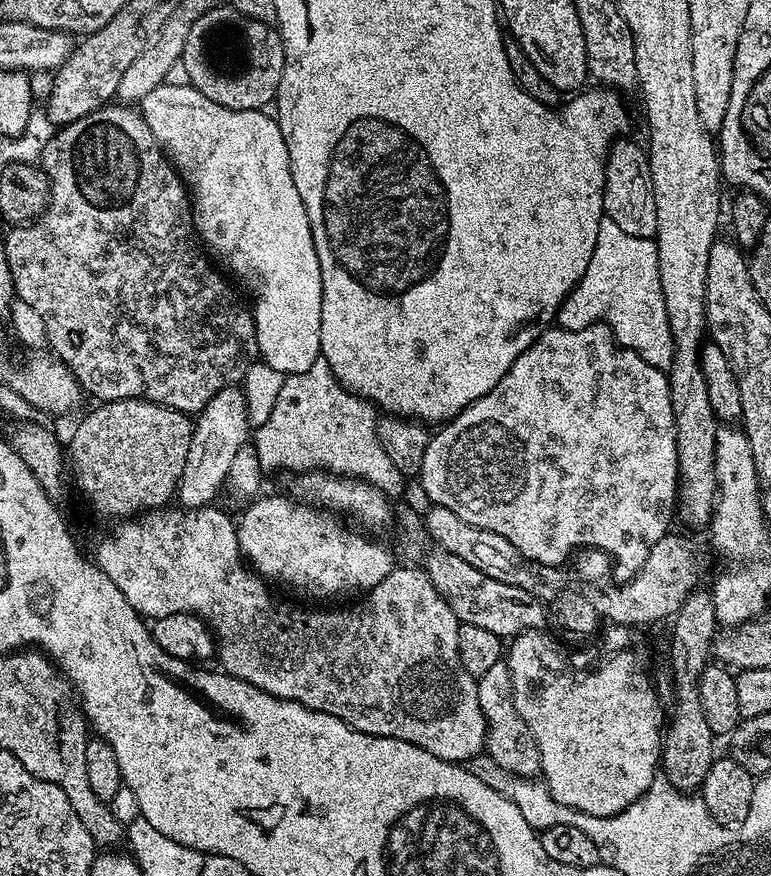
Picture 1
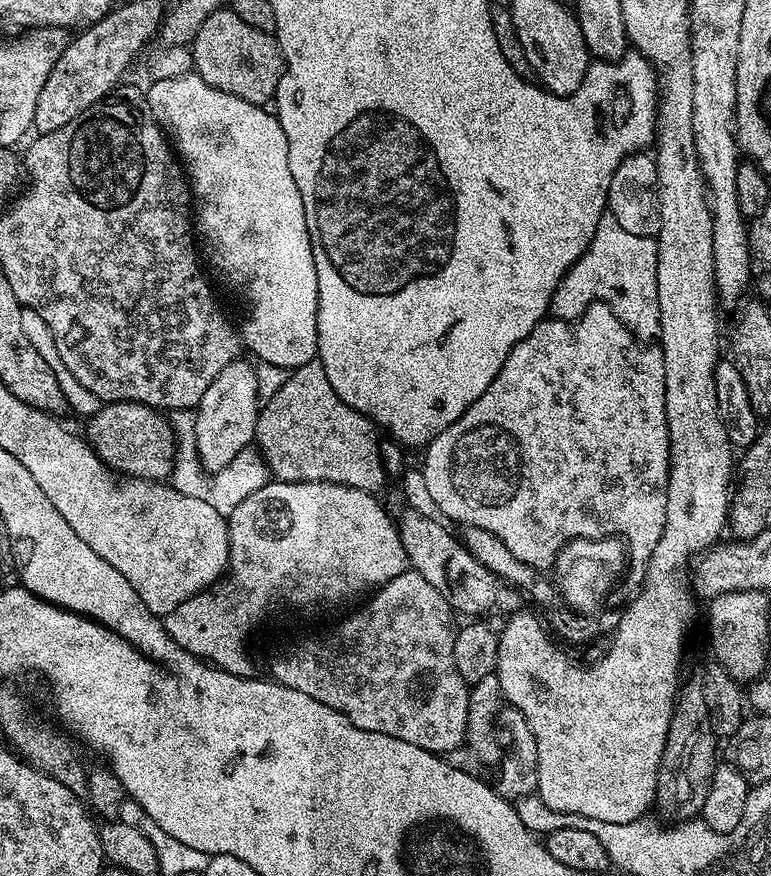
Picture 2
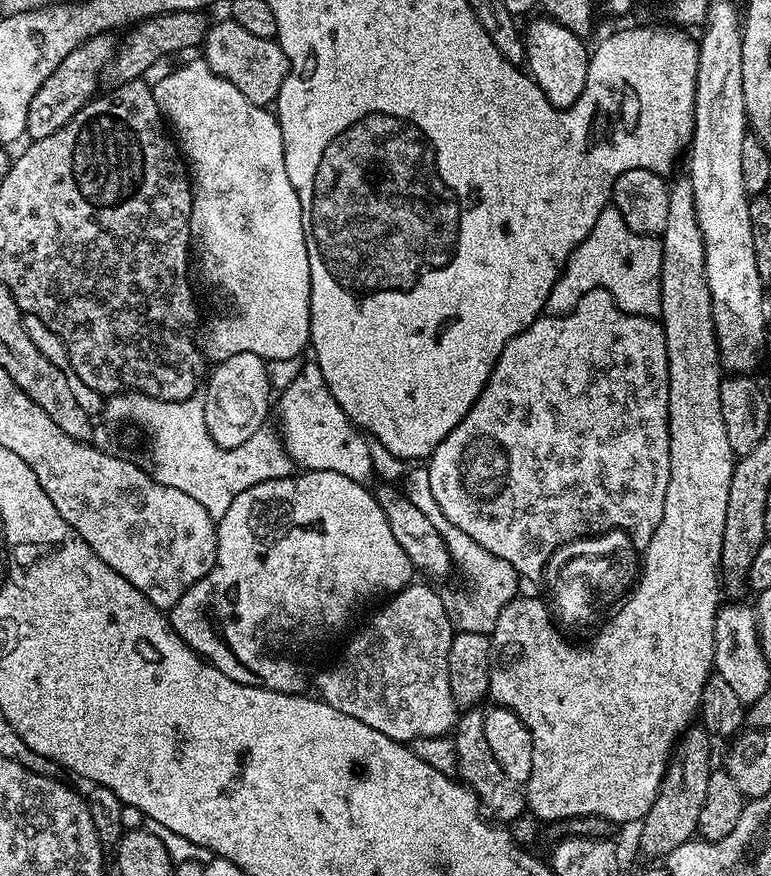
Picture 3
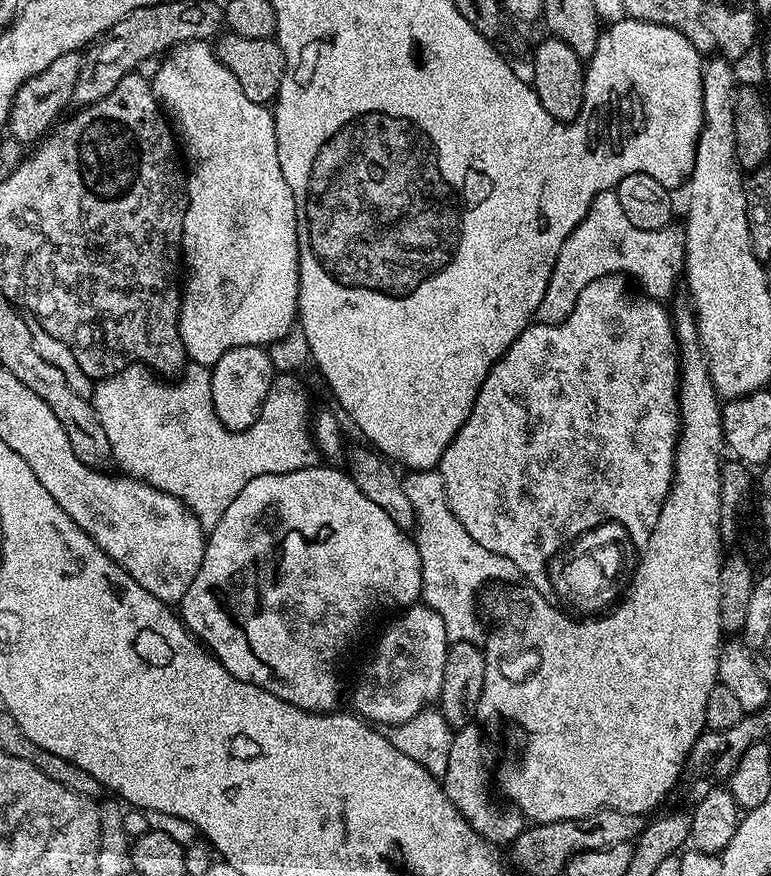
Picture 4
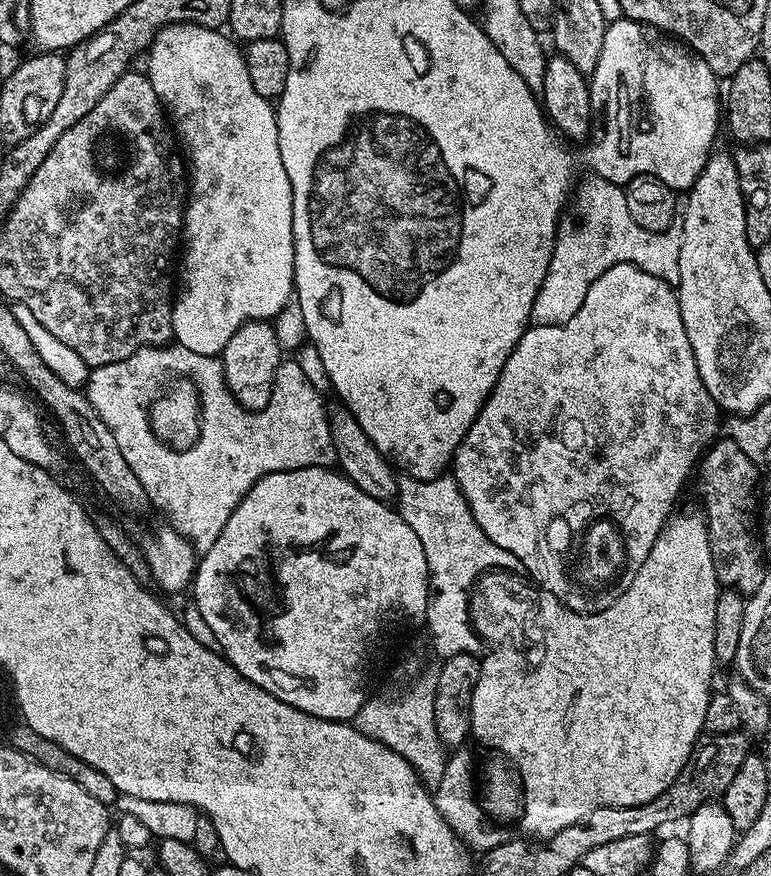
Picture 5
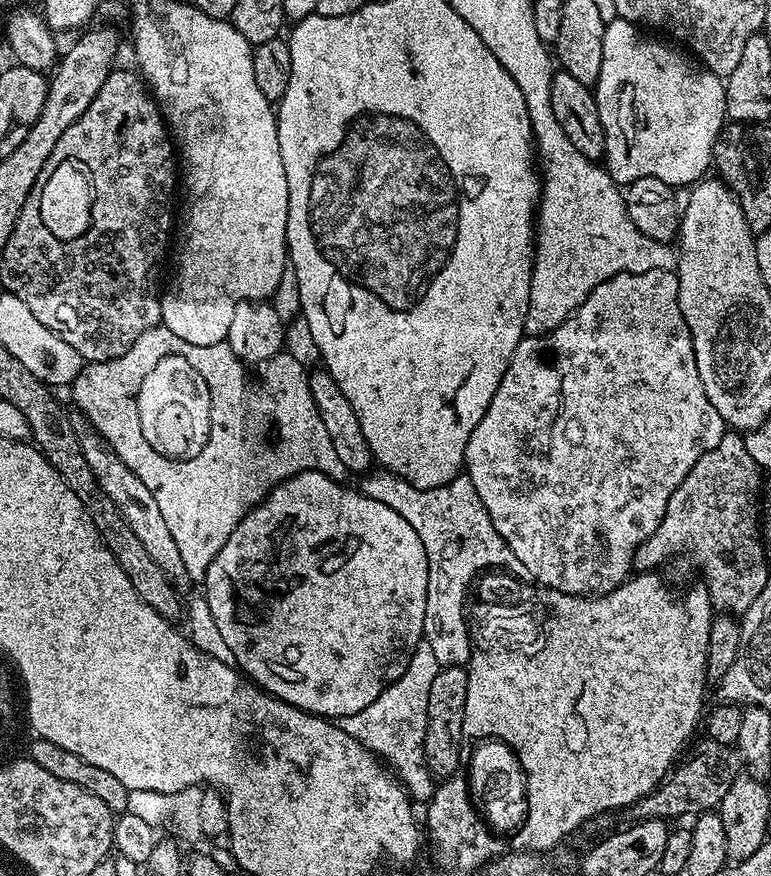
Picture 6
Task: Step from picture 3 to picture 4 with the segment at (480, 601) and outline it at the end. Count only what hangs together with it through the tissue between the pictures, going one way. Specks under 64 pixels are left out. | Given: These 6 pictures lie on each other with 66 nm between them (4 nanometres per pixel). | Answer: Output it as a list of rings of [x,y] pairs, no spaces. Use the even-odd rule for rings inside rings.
[[[412,470],[407,475],[403,477],[403,482],[406,498],[410,498],[410,506],[414,506],[416,515],[414,539],[420,549],[423,603],[442,618],[452,644],[480,644],[482,632],[480,636],[480,620],[476,617],[476,591],[491,580],[500,580],[496,582],[504,586],[515,585],[521,579],[518,566],[514,566],[510,558],[494,554],[486,550],[486,546],[478,546],[478,542],[466,534],[466,526],[462,526],[462,522],[450,510],[439,471]]]

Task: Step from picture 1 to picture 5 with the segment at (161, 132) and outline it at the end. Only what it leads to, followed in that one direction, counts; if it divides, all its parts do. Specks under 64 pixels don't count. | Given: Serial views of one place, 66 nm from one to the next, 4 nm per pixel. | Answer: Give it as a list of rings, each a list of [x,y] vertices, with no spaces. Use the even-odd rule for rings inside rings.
[[[167,24],[156,33],[146,53],[150,58],[147,78],[154,86],[154,94],[158,94],[160,103],[164,105],[171,127],[182,145],[182,152],[186,157],[186,180],[190,185],[190,199],[184,210],[182,229],[184,269],[181,272],[179,269],[178,287],[175,289],[172,301],[172,335],[175,343],[181,344],[186,350],[194,350],[194,354],[220,356],[226,342],[234,338],[234,334],[242,325],[247,324],[249,320],[271,321],[284,309],[286,302],[294,294],[296,267],[294,266],[294,234],[292,233],[292,191],[290,178],[286,174],[286,166],[282,166],[282,154],[278,150],[276,110],[265,96],[258,94],[258,90],[254,90],[254,82],[250,82],[250,72],[244,61],[241,45],[223,31],[197,24]]]

